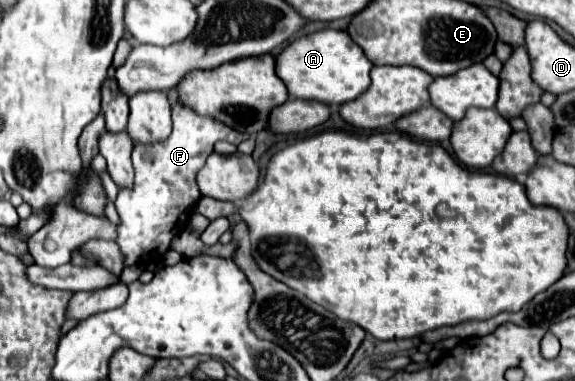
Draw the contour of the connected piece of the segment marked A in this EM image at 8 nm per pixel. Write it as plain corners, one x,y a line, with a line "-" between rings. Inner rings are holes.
323,29
323,31
311,33
307,37
301,37
301,39
293,41
289,47
285,47
283,53
277,57
277,75
287,85
291,97
315,99
315,101
321,101
327,105
343,105
343,103
353,101
359,95
363,95
371,85
371,77
369,77
371,69
373,69
373,63
367,59
363,49
351,41
349,33
335,31
335,29

